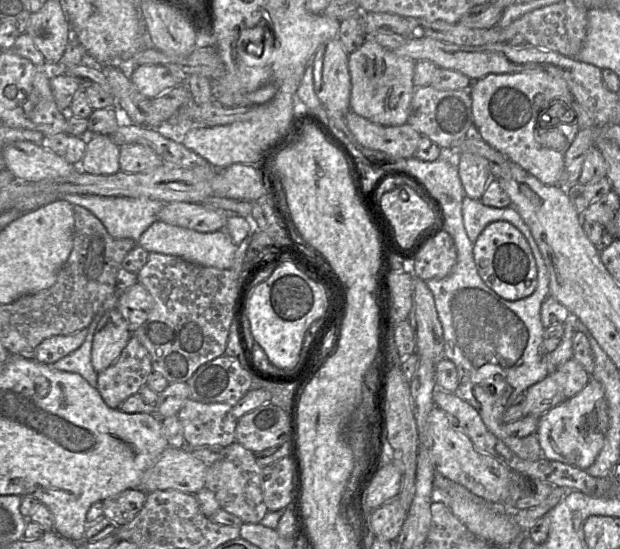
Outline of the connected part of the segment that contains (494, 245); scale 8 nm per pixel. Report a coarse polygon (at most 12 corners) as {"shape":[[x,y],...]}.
{"shape":[[510,222],[473,243],[479,276],[508,301],[530,296],[537,266]]}

